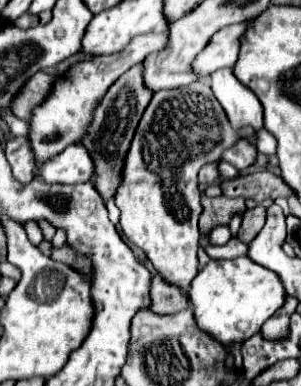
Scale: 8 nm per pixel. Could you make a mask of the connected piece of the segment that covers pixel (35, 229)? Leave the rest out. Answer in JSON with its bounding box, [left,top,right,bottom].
[24,221,43,245]

